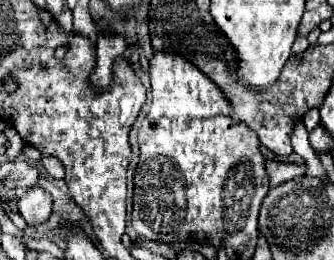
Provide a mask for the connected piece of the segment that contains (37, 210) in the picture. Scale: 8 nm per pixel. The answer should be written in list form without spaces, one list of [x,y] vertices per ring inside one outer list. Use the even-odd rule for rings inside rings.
[[[39,186],[29,188],[19,198],[19,212],[25,218],[27,226],[39,226],[51,216],[51,194]]]

